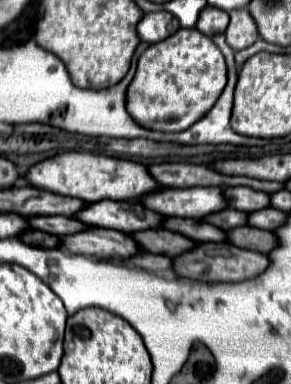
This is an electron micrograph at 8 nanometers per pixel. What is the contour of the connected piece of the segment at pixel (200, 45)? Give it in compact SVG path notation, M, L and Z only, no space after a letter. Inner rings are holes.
M181 28L139 56L137 72L127 88L127 112L143 128L183 132L217 102L225 84L227 68L219 48L199 30Z

